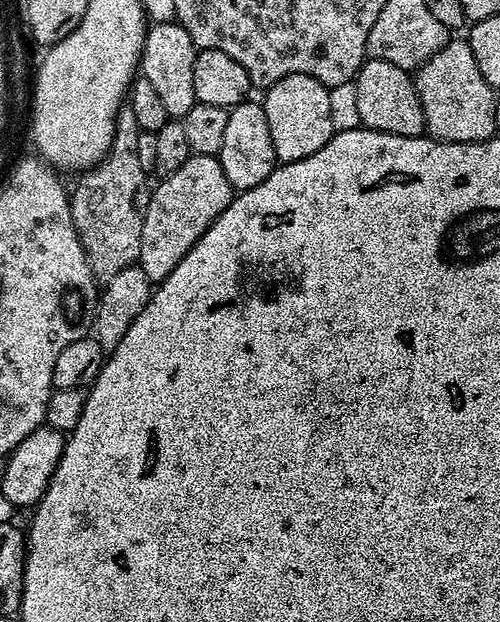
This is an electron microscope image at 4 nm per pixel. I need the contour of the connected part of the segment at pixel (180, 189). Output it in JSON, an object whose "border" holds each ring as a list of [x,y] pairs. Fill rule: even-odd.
{"border":[[[191,155],[174,174],[163,177],[161,184],[151,189],[146,214],[142,222],[142,242],[138,266],[153,282],[165,280],[186,258],[186,254],[206,234],[206,230],[226,210],[234,190],[222,174],[222,166],[215,156]]]}

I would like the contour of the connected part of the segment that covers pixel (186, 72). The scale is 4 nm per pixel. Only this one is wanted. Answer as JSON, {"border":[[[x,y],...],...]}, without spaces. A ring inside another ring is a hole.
{"border":[[[177,21],[152,24],[144,36],[140,72],[161,97],[168,116],[182,120],[196,104],[194,62],[198,49],[190,34]]]}

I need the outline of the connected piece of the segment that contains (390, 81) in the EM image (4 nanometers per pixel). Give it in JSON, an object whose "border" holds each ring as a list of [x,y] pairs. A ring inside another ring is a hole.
{"border":[[[371,58],[365,59],[355,78],[358,92],[358,118],[365,128],[373,128],[376,132],[398,134],[399,136],[423,136],[426,129],[420,99],[416,97],[416,86],[409,69],[394,66],[394,62],[382,62]]]}

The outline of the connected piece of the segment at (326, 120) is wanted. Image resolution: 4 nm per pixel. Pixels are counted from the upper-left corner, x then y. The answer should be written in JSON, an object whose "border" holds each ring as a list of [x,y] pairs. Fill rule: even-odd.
{"border":[[[290,74],[274,82],[263,93],[262,103],[266,114],[266,126],[270,126],[270,142],[274,142],[274,154],[280,164],[298,162],[310,158],[334,135],[330,122],[330,94],[327,86],[310,78],[310,74]]]}

